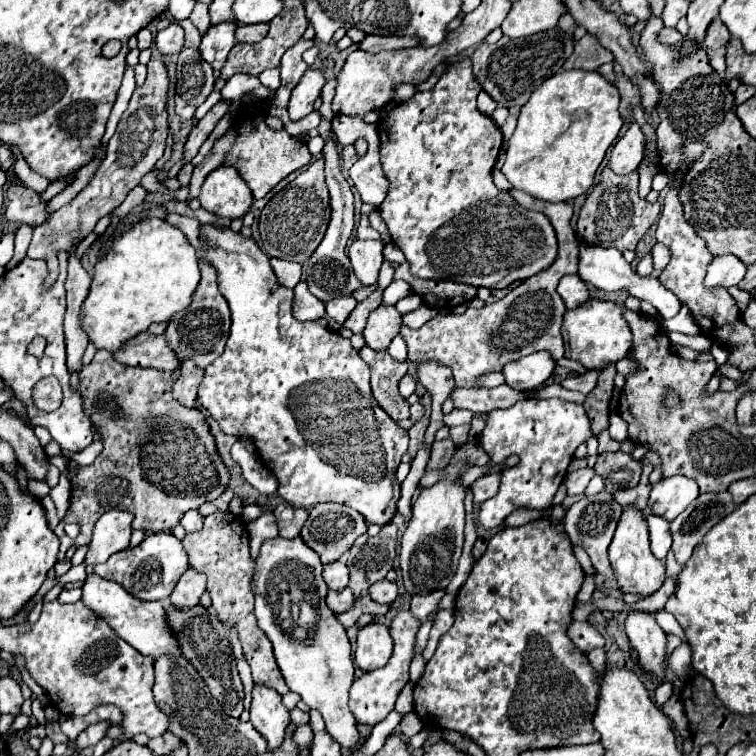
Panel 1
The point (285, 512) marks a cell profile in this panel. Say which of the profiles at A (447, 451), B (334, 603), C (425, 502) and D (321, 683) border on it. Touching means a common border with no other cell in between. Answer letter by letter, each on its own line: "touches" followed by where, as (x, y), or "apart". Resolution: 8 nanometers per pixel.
A: apart
B: apart
C: apart
D: touches (288, 537)

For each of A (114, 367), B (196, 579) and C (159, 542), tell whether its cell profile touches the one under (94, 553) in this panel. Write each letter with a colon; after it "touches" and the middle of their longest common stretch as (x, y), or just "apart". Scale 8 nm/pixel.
A: touches (107, 511)
B: apart
C: touches (111, 556)

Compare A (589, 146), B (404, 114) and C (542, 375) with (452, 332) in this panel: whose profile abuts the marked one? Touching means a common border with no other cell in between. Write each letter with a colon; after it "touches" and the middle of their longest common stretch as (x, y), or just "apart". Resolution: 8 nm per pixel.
A: touches (540, 198)
B: touches (551, 225)
C: touches (531, 353)

